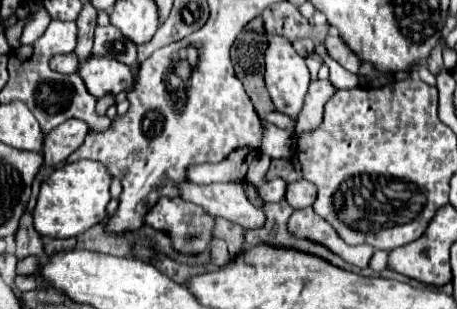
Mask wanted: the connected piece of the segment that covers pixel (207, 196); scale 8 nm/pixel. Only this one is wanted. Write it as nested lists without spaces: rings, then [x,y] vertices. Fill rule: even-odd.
[[[244,179],[228,181],[228,183],[214,183],[214,185],[198,185],[192,181],[178,183],[180,199],[192,201],[204,207],[206,213],[224,217],[232,223],[238,223],[244,229],[256,229],[264,225],[262,209],[256,209],[244,193]]]

